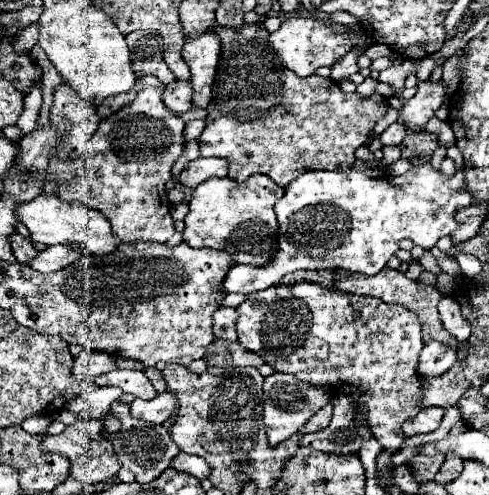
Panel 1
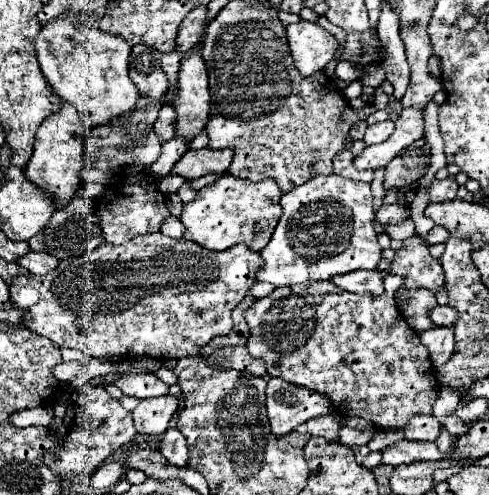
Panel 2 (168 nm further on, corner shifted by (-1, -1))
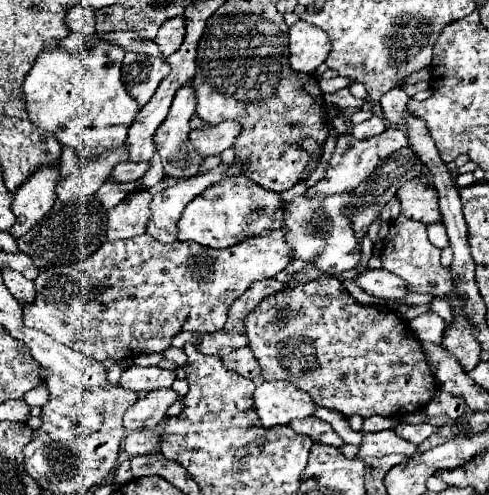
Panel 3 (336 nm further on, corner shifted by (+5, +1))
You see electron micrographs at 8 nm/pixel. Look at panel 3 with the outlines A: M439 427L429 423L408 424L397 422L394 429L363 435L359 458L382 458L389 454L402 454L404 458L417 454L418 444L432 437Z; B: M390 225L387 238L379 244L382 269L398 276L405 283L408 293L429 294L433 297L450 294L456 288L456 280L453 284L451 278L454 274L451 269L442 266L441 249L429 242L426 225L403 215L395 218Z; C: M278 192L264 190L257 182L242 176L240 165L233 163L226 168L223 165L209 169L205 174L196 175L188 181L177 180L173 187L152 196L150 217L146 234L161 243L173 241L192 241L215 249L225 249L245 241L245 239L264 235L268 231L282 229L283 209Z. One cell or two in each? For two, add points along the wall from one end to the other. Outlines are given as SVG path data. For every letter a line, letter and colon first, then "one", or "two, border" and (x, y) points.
A: two, border (394, 429), (401, 437), (417, 445)
B: one
C: two, border (241, 175), (227, 175), (209, 185), (182, 210), (176, 224), (178, 240)

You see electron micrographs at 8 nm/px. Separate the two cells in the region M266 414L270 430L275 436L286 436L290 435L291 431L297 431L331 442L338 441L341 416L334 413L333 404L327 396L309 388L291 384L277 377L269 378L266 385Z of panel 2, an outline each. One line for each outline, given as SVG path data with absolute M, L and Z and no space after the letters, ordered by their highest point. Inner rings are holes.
M277 377L269 378L266 414L273 435L290 435L300 424L331 413L334 407L327 396Z
M336 413L326 414L325 416L317 416L307 423L300 424L296 429L301 434L308 434L312 437L318 436L331 442L338 441L338 433L340 430L341 416Z

